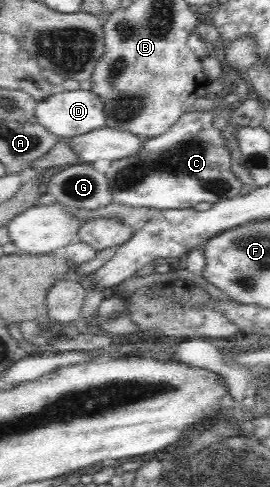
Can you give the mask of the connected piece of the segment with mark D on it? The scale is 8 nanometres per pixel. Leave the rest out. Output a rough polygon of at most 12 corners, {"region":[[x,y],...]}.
{"region":[[57,91],[36,104],[39,125],[59,140],[105,127],[91,91]]}

